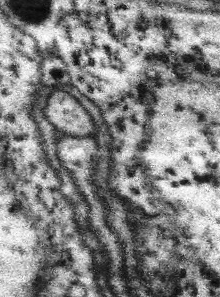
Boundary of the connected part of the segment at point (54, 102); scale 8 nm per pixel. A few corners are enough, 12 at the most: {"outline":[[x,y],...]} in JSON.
{"outline":[[54,92],[46,118],[72,136],[92,136],[94,120],[68,92]]}

